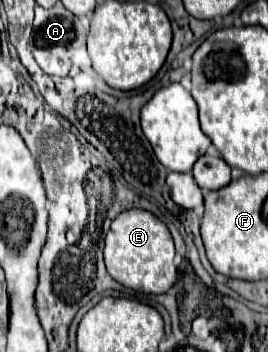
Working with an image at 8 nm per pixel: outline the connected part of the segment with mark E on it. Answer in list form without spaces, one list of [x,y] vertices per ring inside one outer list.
[[[129,209],[117,215],[105,237],[105,265],[109,275],[121,285],[141,293],[167,293],[177,281],[177,269],[173,263],[175,245],[173,237],[163,221],[145,209]]]

